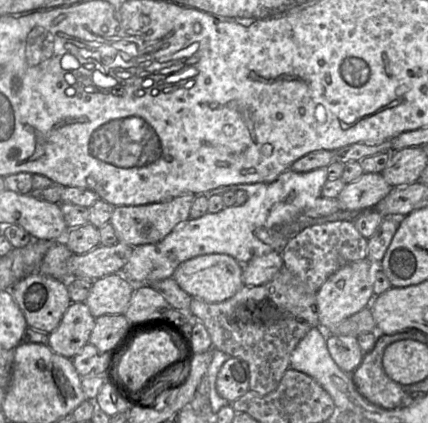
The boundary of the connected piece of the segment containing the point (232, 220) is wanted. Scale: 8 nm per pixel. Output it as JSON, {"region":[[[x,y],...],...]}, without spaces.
{"region":[[[326,167],[307,172],[288,170],[270,183],[230,184],[202,193],[210,197],[243,190],[248,193],[248,200],[242,206],[227,207],[197,219],[189,218],[160,242],[134,246],[121,273],[135,285],[150,284],[173,277],[181,264],[201,255],[227,254],[245,265],[272,251],[283,251],[290,238],[284,235],[282,225],[297,221],[306,207],[311,207],[314,201],[322,197],[322,188],[327,181]]]}

